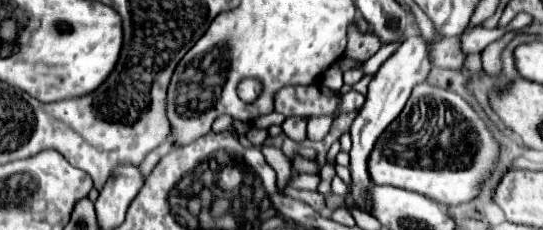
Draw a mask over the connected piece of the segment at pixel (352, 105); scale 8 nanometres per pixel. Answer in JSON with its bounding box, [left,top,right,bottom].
[341,91,365,113]

